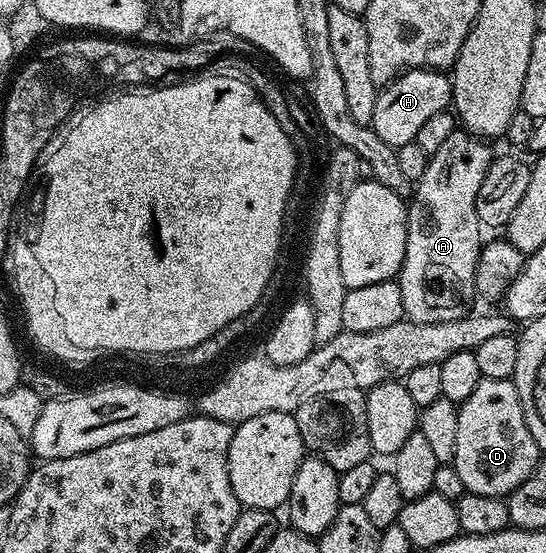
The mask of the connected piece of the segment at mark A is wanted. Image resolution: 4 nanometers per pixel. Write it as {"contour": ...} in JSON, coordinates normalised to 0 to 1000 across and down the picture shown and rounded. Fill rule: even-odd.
{"contour":[[[832,235],[826,250],[819,250],[819,257],[811,257],[811,264],[804,264],[804,271],[788,280],[782,307],[775,307],[775,322],[762,327],[755,342],[745,369],[745,445],[731,494],[744,579],[788,586],[826,582],[861,570],[864,557],[859,555],[870,544],[870,481],[885,439],[885,407],[874,391],[874,353],[877,336],[885,336],[896,295],[907,286],[907,275],[888,260],[894,259],[879,246],[864,246],[850,235]]]}

